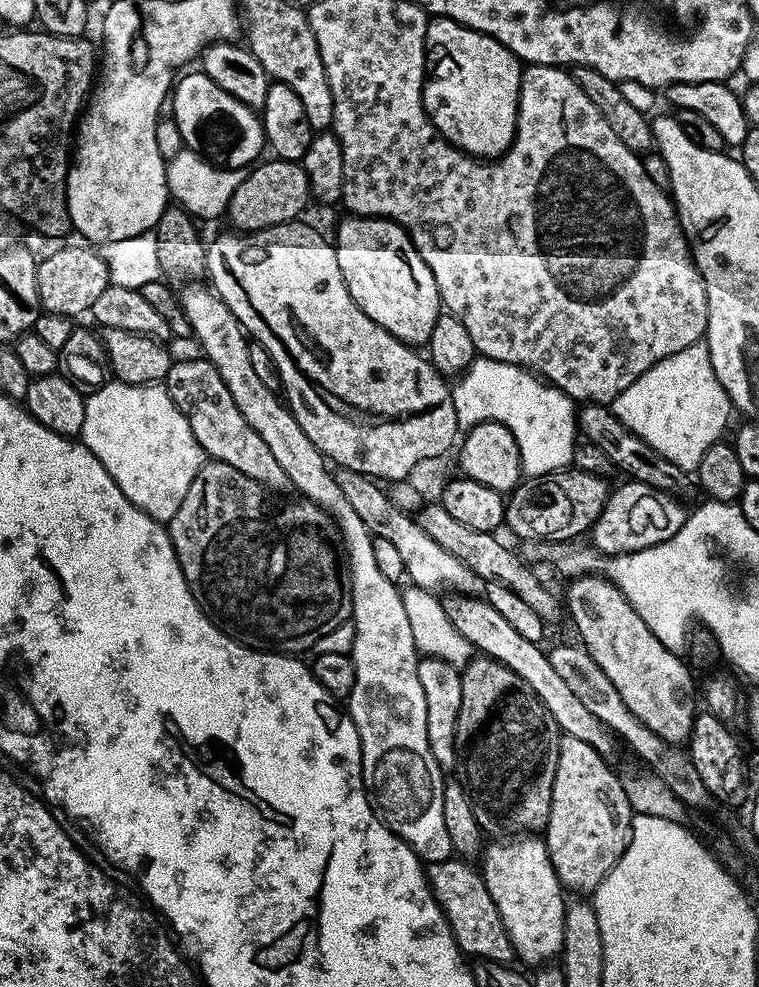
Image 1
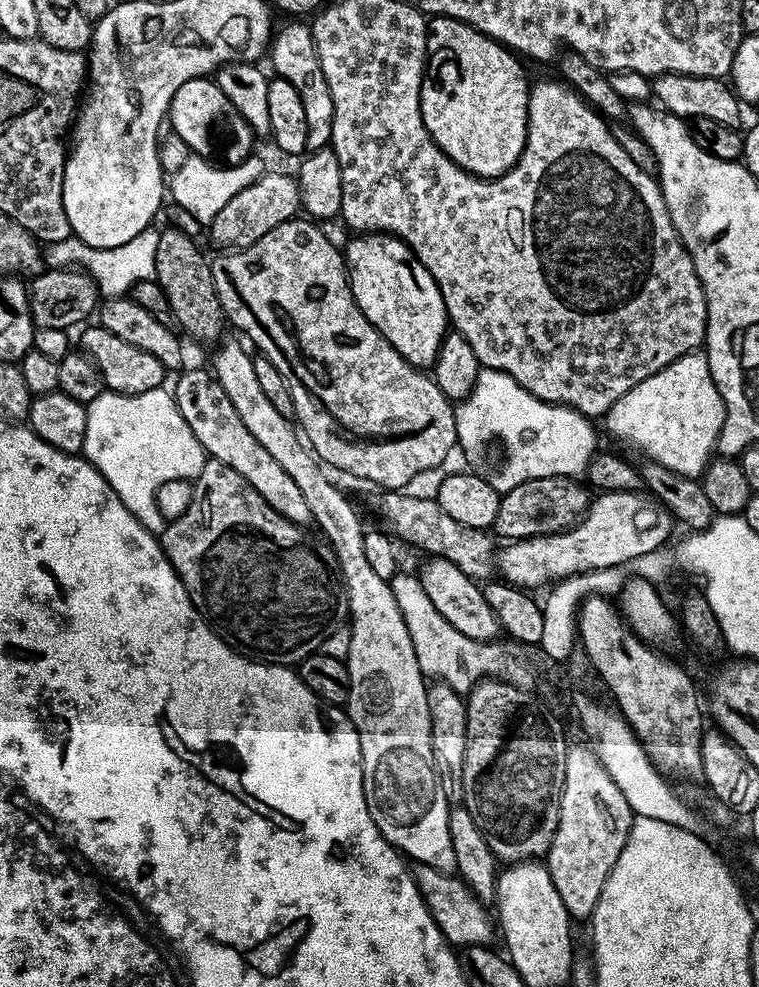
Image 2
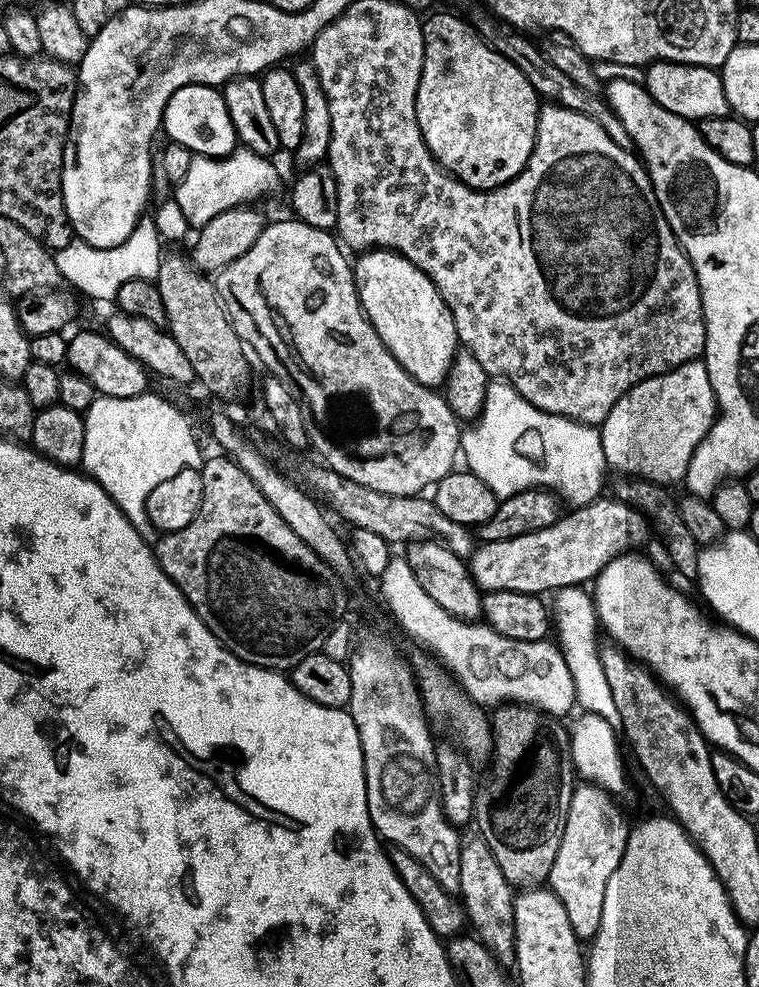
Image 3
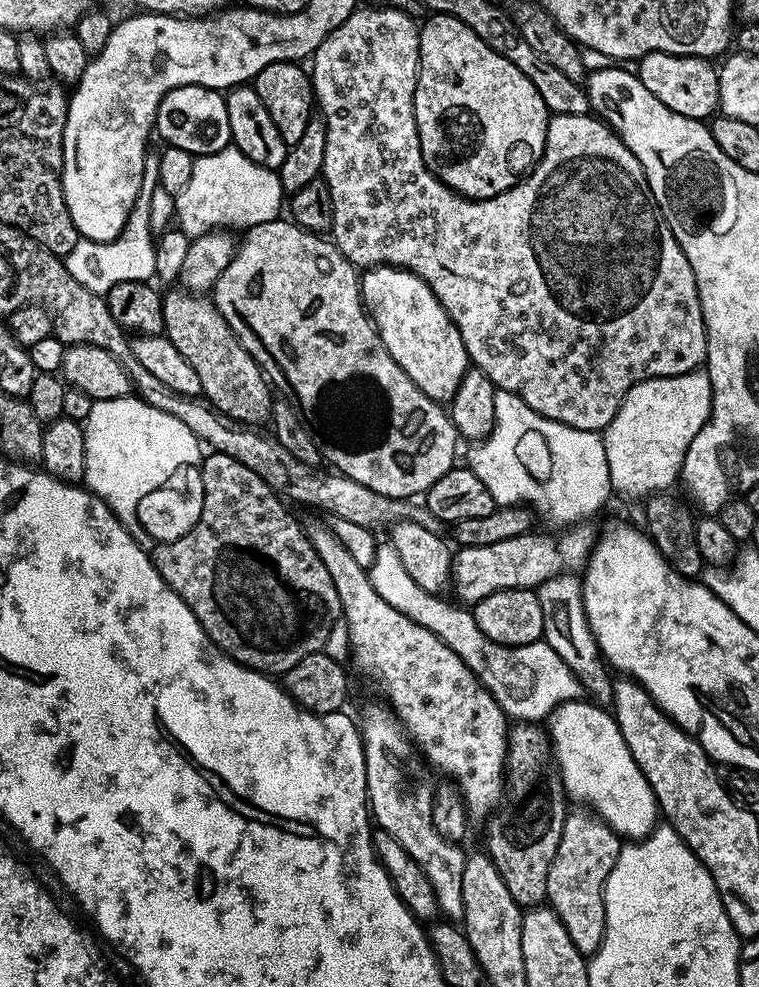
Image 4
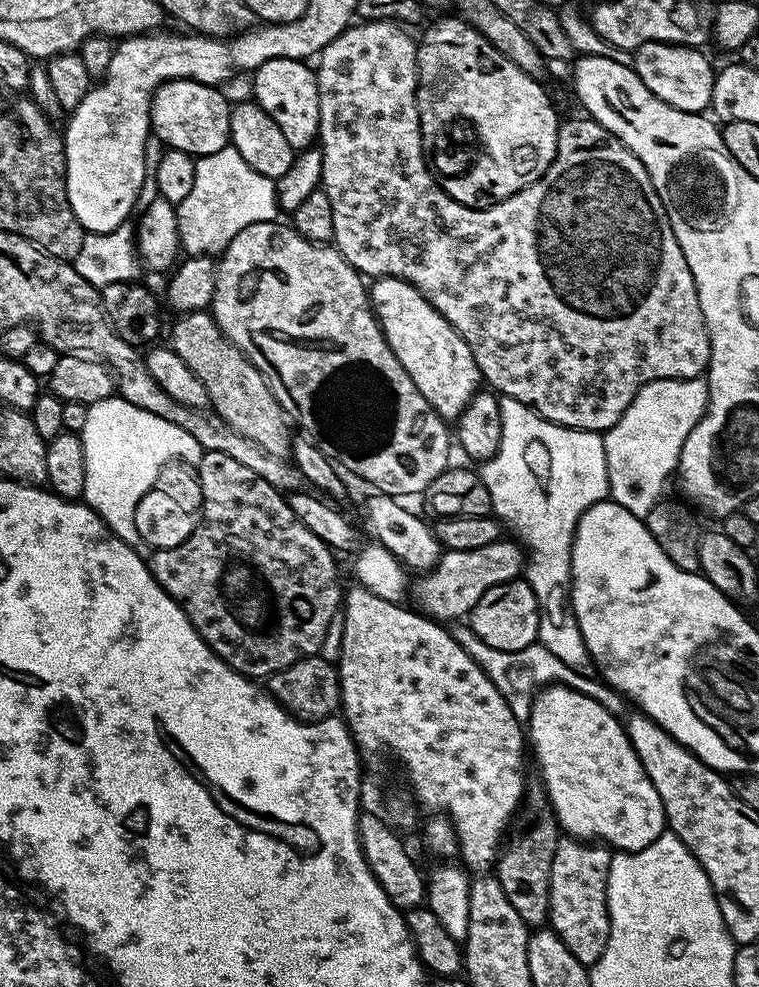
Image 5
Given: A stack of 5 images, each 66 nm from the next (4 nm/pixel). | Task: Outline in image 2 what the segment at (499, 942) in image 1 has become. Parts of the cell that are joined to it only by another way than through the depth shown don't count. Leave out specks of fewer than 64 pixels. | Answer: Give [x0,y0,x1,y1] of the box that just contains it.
[410,863,494,950]

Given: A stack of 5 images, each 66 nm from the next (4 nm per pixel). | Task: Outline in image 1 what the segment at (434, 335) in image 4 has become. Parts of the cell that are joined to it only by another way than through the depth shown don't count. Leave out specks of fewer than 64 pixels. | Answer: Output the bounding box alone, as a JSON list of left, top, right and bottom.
[334,214,442,346]

